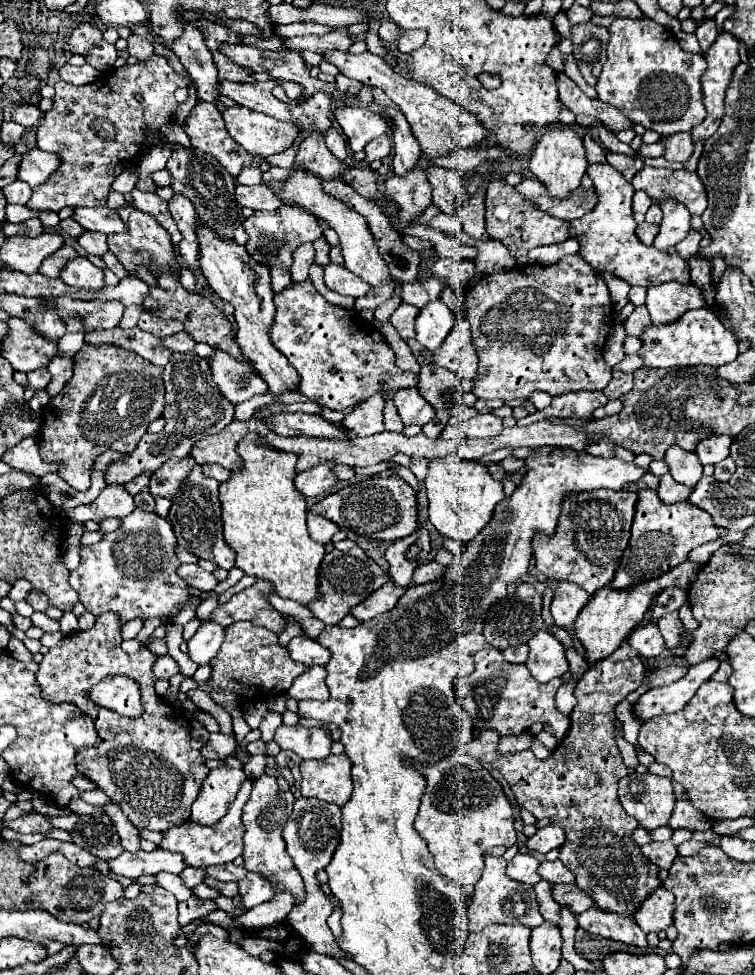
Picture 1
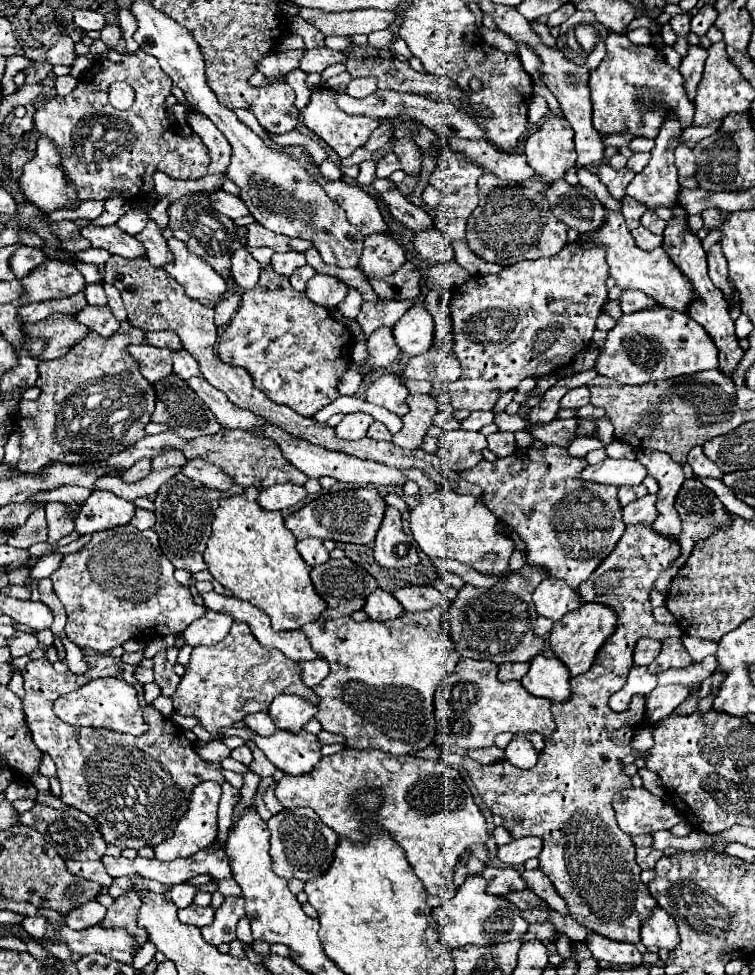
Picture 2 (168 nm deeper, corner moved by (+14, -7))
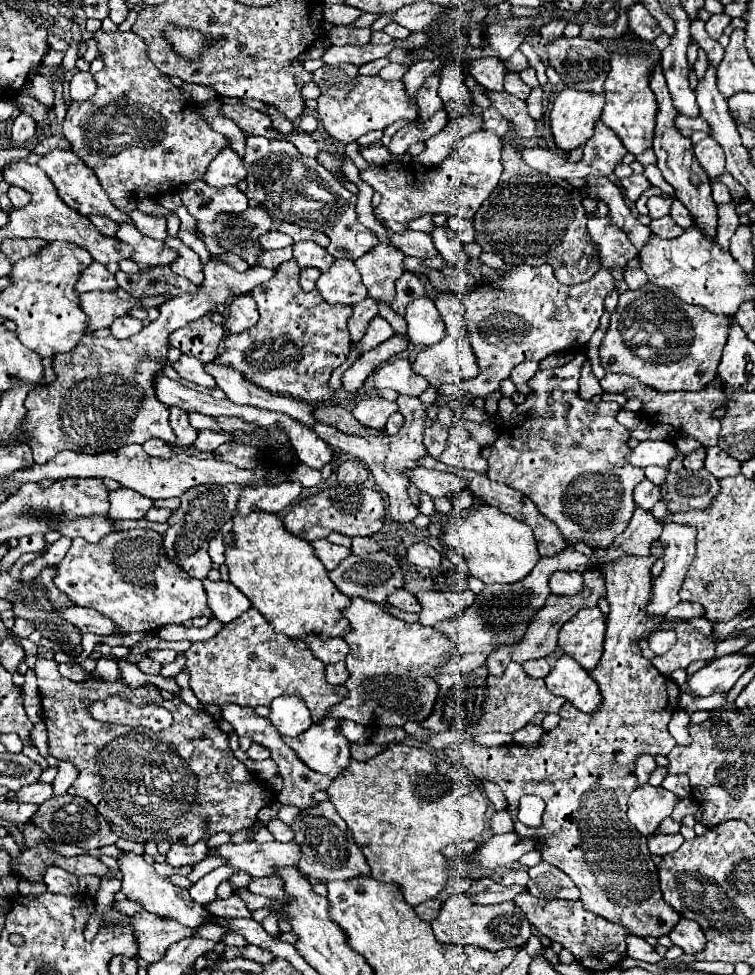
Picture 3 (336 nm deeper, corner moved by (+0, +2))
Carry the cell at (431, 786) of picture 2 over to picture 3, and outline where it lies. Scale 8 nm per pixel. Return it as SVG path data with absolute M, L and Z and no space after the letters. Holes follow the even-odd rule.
M390 745L386 751L378 753L368 761L352 761L350 767L334 779L328 787L328 795L340 817L346 821L354 835L356 845L360 845L372 867L372 877L382 883L398 883L402 887L404 899L416 907L428 899L434 899L450 881L450 861L440 853L444 845L474 839L486 827L486 799L476 785L462 783L466 777L456 765L438 759L434 753L418 747Z

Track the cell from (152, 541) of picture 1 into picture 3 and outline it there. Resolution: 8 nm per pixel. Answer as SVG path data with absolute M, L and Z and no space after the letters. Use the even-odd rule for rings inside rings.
M130 529L112 533L102 539L98 545L92 545L82 539L74 539L66 557L58 563L58 575L54 579L56 587L66 593L74 603L82 607L92 607L112 619L124 633L142 633L152 631L170 623L184 623L194 617L212 617L206 603L206 591L202 581L188 577L176 563L170 563L164 557L162 535L148 529Z

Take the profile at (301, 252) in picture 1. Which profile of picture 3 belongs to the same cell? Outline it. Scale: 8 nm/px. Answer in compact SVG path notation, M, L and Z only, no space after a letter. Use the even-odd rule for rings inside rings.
M302 241L294 245L294 259L300 267L316 267L322 273L330 269L330 265L334 263L334 257L330 257L330 253L326 249L322 249L320 245L314 245L312 241Z

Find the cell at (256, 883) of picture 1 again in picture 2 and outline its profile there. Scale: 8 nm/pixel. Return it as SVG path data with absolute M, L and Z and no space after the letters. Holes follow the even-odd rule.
M226 896L224 904L216 910L214 922L210 926L202 928L204 940L214 946L236 940L236 924L242 916L246 916L244 898L242 896Z

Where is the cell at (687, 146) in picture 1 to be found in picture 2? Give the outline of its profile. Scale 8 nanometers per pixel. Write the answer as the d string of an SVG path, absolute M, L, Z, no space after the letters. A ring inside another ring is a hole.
M684 144L676 146L674 156L676 156L676 168L678 168L680 176L692 176L696 172L696 158L688 146L684 146Z

